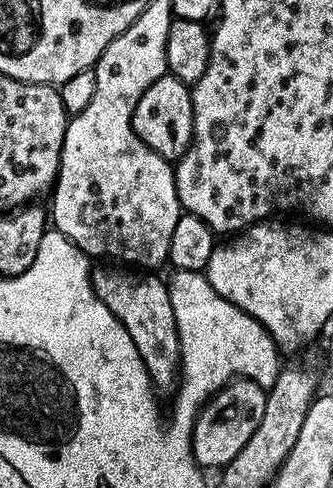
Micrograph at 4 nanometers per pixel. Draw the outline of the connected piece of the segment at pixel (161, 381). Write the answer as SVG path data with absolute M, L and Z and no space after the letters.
M110 267L114 269L95 268L90 275L94 294L120 319L120 323L128 331L132 343L136 343L136 351L140 351L140 359L150 373L155 390L173 390L180 381L180 362L182 360L182 344L178 338L176 315L172 311L172 299L167 282L154 277L150 271L131 271L126 267Z

